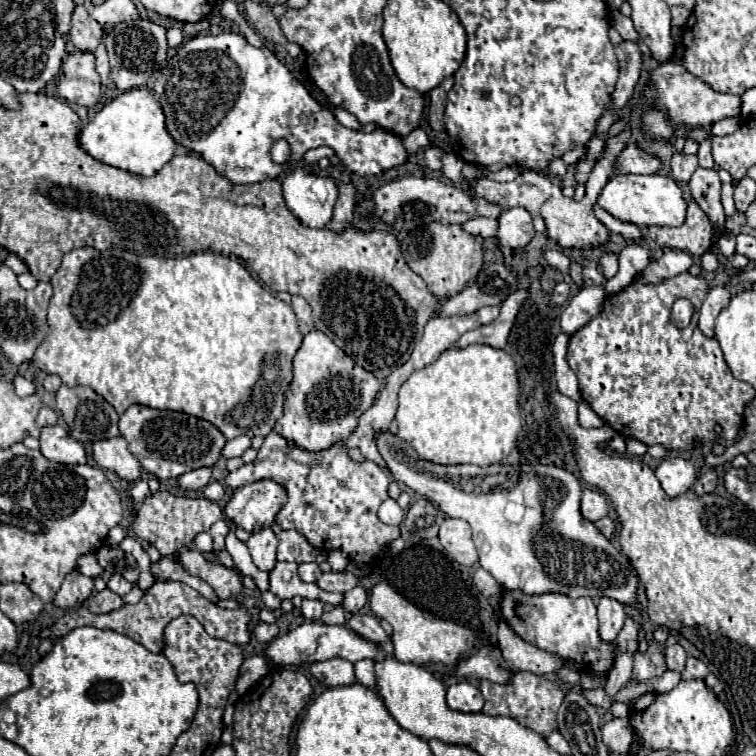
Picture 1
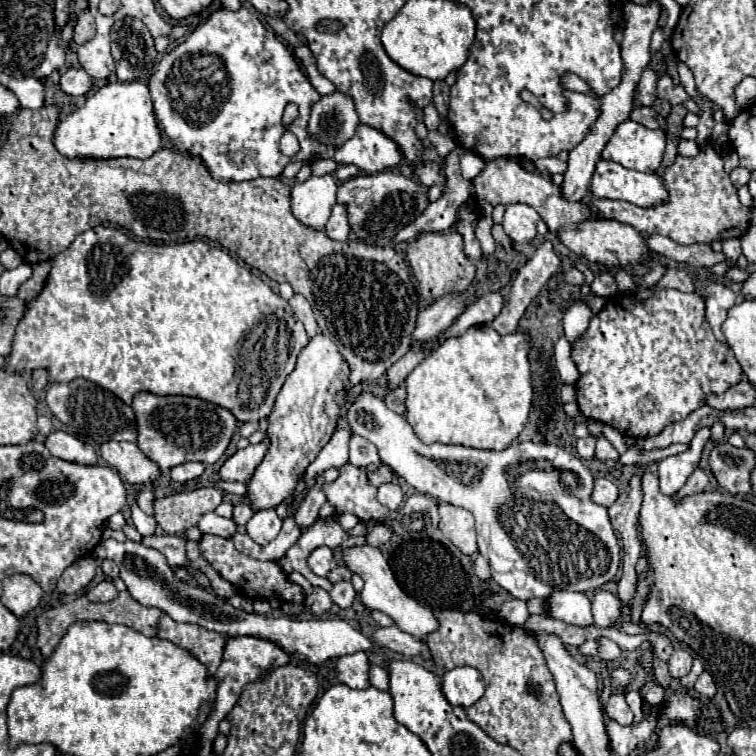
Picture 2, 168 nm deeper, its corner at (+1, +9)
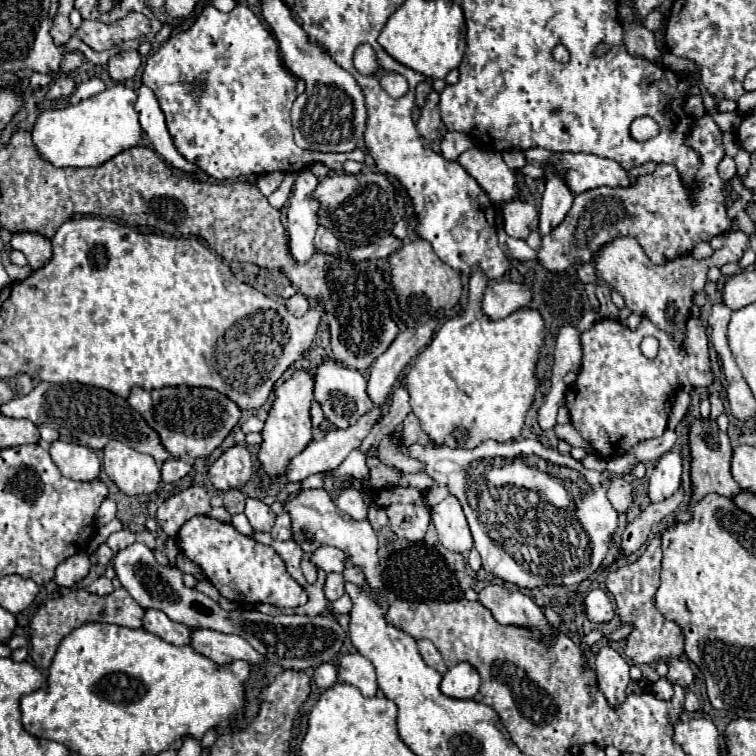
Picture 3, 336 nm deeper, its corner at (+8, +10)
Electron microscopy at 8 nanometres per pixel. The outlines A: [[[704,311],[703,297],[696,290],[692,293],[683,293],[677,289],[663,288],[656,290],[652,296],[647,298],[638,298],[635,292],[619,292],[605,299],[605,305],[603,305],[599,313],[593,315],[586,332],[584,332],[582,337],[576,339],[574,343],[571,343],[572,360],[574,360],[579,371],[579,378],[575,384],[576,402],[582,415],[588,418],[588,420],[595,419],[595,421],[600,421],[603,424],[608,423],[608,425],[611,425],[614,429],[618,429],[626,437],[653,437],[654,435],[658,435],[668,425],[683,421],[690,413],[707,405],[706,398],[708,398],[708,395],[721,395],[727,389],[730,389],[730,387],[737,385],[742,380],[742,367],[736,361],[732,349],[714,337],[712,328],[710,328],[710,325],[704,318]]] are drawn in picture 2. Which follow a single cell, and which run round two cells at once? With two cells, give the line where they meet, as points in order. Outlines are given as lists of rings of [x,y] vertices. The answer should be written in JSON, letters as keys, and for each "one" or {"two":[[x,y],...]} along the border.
{"A":"one"}

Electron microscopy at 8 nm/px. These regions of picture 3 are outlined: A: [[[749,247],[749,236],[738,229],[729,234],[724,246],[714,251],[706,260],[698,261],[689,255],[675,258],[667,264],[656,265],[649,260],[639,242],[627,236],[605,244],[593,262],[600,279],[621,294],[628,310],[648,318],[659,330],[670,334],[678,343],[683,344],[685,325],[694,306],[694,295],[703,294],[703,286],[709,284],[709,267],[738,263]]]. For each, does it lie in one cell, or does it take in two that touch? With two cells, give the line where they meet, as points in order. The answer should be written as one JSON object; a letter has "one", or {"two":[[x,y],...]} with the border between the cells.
{"A":"one"}

